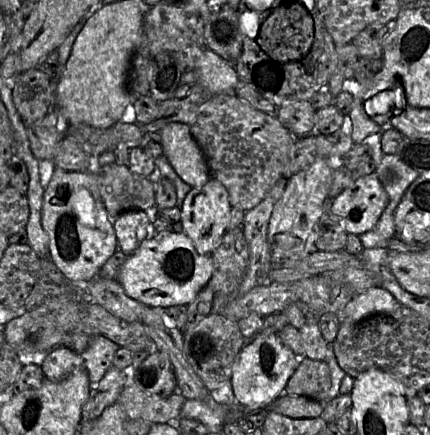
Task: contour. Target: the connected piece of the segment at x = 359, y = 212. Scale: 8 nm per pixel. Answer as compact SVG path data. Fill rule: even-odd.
M376 173L356 175L354 183L333 199L332 211L347 233L361 235L374 230L388 202L388 194Z

